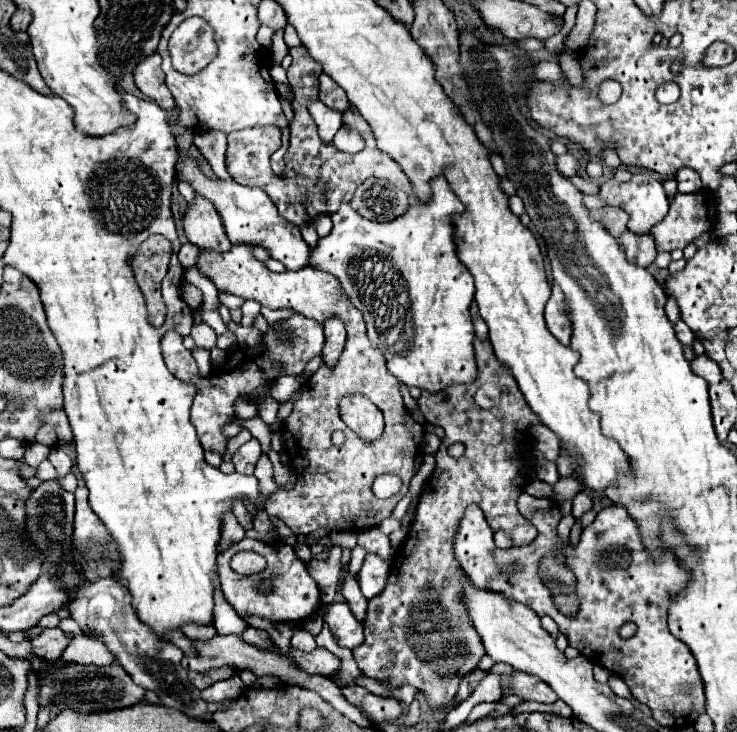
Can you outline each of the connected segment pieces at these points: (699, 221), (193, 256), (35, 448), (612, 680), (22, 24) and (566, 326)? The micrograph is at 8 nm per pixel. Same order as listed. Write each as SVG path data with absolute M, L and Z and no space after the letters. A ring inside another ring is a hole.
M703 188L700 191L691 192L691 194L677 194L675 200L671 202L671 206L669 206L667 216L651 228L651 234L655 238L657 250L671 252L675 248L685 248L693 238L697 238L699 234L703 234L707 230L712 230L716 218L716 198L711 190ZM711 218L714 218L713 224L711 224Z
M189 242L185 243L181 246L177 256L178 256L179 262L184 268L196 266L198 247L196 247L195 245Z
M29 444L23 460L35 468L41 460L45 460L49 456L49 452L51 452L51 446L47 446L47 444Z
M611 674L609 676L609 688L617 694L617 696L625 696L625 698L631 698L631 692L629 692L629 688L627 688L627 684L619 678L619 676L615 676L615 674Z
M17 10L17 12L13 14L13 28L17 28L17 30L27 30L29 24L31 24L31 18L33 18L33 14L31 14L29 10Z
M553 286L553 294L549 298L549 302L545 304L545 322L547 322L547 328L549 332L565 346L569 346L569 340L571 340L571 324L565 316L565 310L563 310L563 292Z

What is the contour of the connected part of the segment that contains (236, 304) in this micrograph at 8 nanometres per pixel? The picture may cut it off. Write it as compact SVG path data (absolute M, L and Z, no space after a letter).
M219 292L219 300L221 300L221 304L225 304L229 310L239 310L241 306L243 306L243 298L239 298L239 296L233 296L233 294L225 294L225 292Z

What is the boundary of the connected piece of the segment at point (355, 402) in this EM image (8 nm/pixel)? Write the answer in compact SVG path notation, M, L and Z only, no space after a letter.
M355 396L341 404L341 418L361 440L375 442L383 434L381 410L363 396Z

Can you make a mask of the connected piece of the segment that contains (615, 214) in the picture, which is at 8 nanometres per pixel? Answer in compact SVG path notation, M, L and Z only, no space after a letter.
M605 206L599 210L593 210L593 218L599 220L613 236L621 236L629 224L629 214L615 206Z

